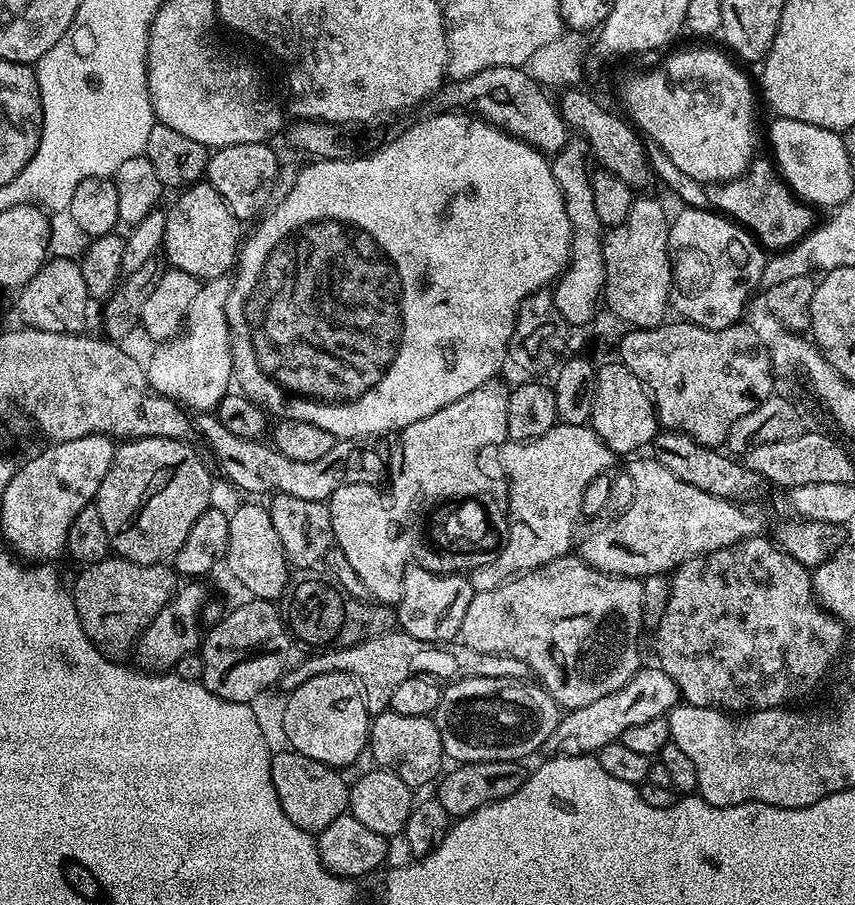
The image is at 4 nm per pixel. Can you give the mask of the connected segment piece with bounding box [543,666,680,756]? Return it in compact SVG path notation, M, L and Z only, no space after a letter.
M659 666L648 667L641 667L640 672L622 686L622 690L614 690L614 694L606 694L606 698L598 698L598 702L592 702L590 706L565 711L554 726L554 734L546 738L543 751L552 756L595 754L602 746L617 743L630 726L650 722L650 718L667 717L680 700L677 684Z

